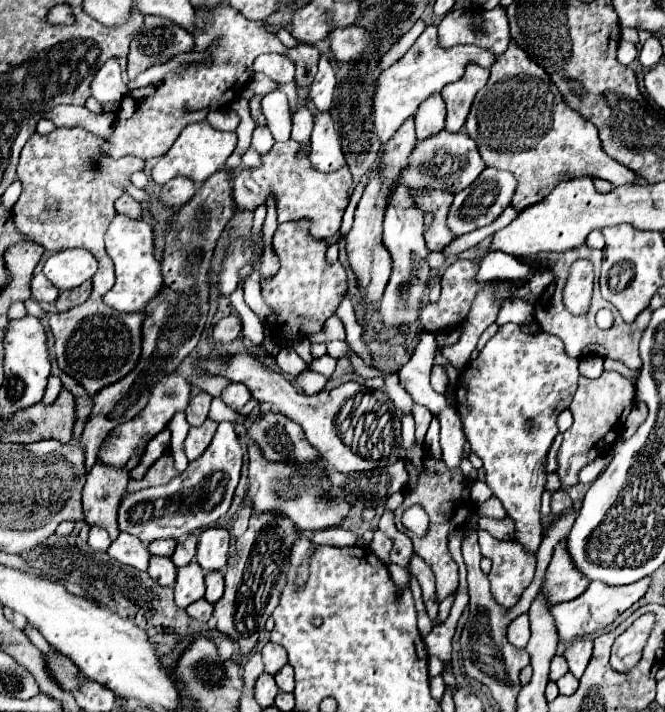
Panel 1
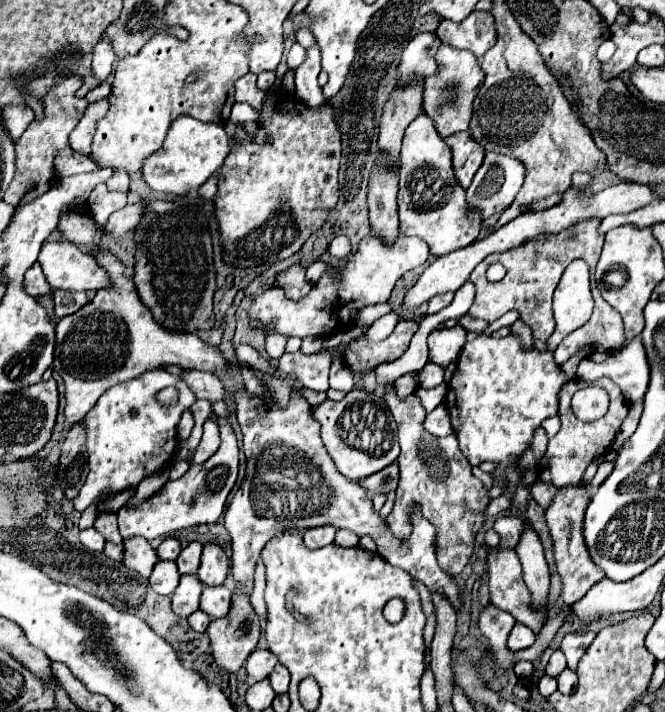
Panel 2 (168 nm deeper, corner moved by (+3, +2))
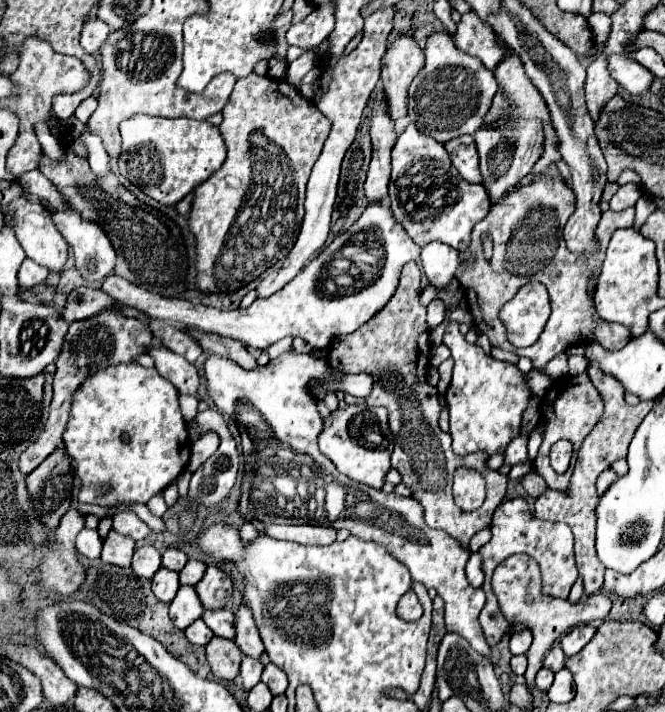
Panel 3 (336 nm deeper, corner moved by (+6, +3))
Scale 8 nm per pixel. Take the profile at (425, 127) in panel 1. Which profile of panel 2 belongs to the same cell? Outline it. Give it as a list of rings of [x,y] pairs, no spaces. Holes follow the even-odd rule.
[[[425,114],[415,118],[405,130],[403,148],[399,154],[399,174],[397,202],[401,234],[425,240],[433,256],[449,254],[477,240],[483,216],[465,200],[465,188],[457,184],[453,174],[449,146],[441,140],[431,118]]]

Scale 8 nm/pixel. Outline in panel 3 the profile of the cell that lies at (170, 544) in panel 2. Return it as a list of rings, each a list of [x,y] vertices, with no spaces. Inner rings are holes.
[[[168,547],[164,553],[162,553],[162,565],[166,569],[172,569],[172,571],[180,571],[184,565],[186,565],[186,553],[176,549],[176,547]]]

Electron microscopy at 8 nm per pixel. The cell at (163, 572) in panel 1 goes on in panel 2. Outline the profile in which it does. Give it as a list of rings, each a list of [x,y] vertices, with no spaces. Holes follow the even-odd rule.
[[[159,560],[153,568],[153,574],[149,578],[151,588],[163,596],[169,596],[175,592],[177,584],[179,584],[179,572],[177,572],[177,564],[175,562],[163,562]]]

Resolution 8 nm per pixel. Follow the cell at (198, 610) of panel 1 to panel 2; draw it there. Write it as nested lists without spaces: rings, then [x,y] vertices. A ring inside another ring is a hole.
[[[197,610],[197,612],[193,612],[191,616],[189,616],[189,626],[195,630],[195,632],[205,632],[207,630],[207,626],[209,626],[209,616],[205,614],[205,612],[201,612],[201,610]]]

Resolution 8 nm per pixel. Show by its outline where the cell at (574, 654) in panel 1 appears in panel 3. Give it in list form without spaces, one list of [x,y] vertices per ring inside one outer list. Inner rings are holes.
[[[578,625],[572,631],[568,631],[560,641],[560,647],[566,653],[566,657],[576,655],[594,637],[594,633],[596,633],[596,629],[592,625]]]

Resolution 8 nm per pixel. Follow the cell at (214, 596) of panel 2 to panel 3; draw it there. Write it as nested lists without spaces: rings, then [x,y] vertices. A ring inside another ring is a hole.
[[[228,607],[206,609],[202,619],[214,631],[214,635],[234,639],[234,613]]]

